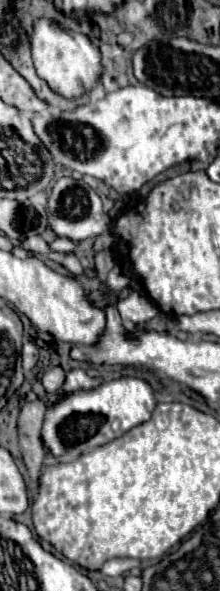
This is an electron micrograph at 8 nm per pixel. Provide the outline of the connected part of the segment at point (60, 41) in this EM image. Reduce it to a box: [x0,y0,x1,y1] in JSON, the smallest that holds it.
[30,18,100,98]

